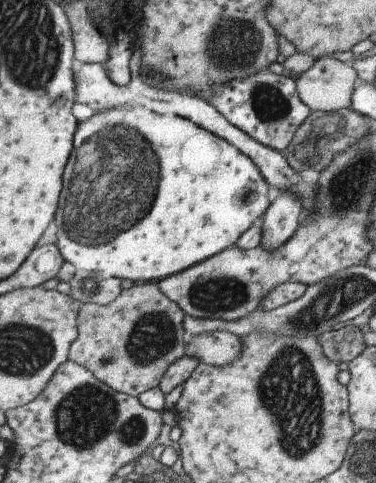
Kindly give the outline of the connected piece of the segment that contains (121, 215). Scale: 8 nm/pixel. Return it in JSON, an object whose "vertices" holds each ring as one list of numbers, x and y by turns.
{"vertices":[[114,108,105,112,96,112,92,119,79,123,75,137,74,153,68,161,68,167,64,169,62,191,53,219,57,225,56,245,65,261,72,263,71,268,78,271,89,271,91,274,101,275,102,279,126,279,132,283,142,280,161,280,234,246,241,235,270,207,268,183,254,161,230,142,207,132,189,119,169,113,152,113,144,108,137,110,134,108]]}

